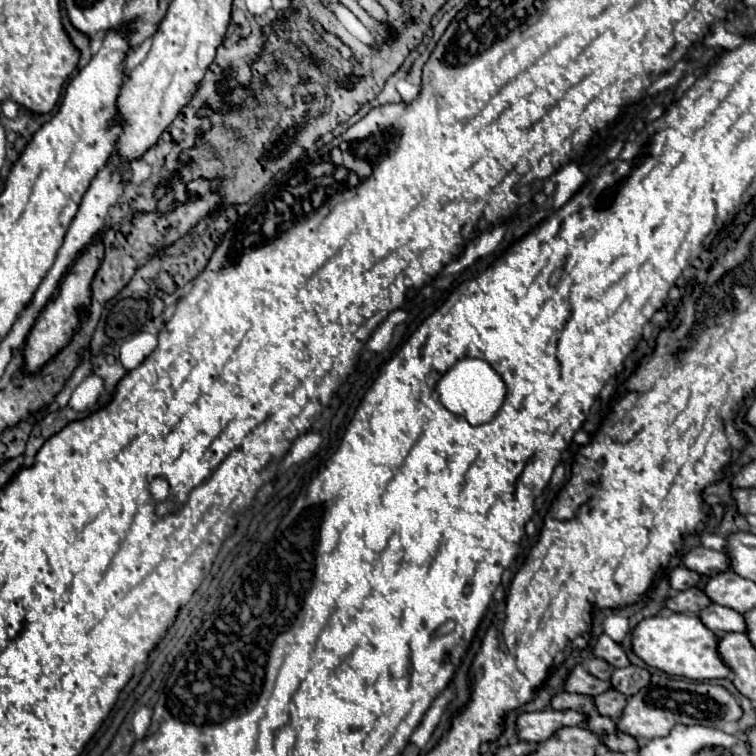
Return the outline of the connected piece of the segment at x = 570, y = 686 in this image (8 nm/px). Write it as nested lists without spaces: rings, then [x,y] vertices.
[[[574,666],[568,672],[568,678],[564,682],[566,692],[576,692],[576,694],[586,694],[586,696],[602,694],[608,688],[610,688],[610,682],[604,682],[604,680],[598,680],[598,678],[590,676],[582,666]]]

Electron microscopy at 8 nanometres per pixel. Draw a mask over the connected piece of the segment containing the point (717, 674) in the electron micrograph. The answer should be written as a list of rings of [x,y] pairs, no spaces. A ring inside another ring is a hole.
[[[670,612],[668,616],[644,618],[632,632],[632,652],[648,666],[654,666],[670,676],[680,676],[696,682],[726,678],[730,672],[718,656],[714,632],[708,630],[696,614]]]

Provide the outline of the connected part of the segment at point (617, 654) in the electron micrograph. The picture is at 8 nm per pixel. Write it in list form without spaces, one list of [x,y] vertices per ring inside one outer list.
[[[606,634],[598,636],[598,640],[596,640],[594,648],[592,648],[592,654],[602,658],[602,660],[606,660],[612,668],[622,668],[622,666],[630,664],[626,654],[624,654],[624,650],[610,636],[606,636]]]

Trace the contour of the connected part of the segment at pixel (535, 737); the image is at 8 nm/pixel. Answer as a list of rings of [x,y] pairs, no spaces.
[[[540,710],[540,712],[522,712],[516,718],[516,734],[520,740],[538,744],[546,738],[550,738],[558,728],[564,726],[582,726],[582,720],[586,716],[578,714],[574,710]]]

